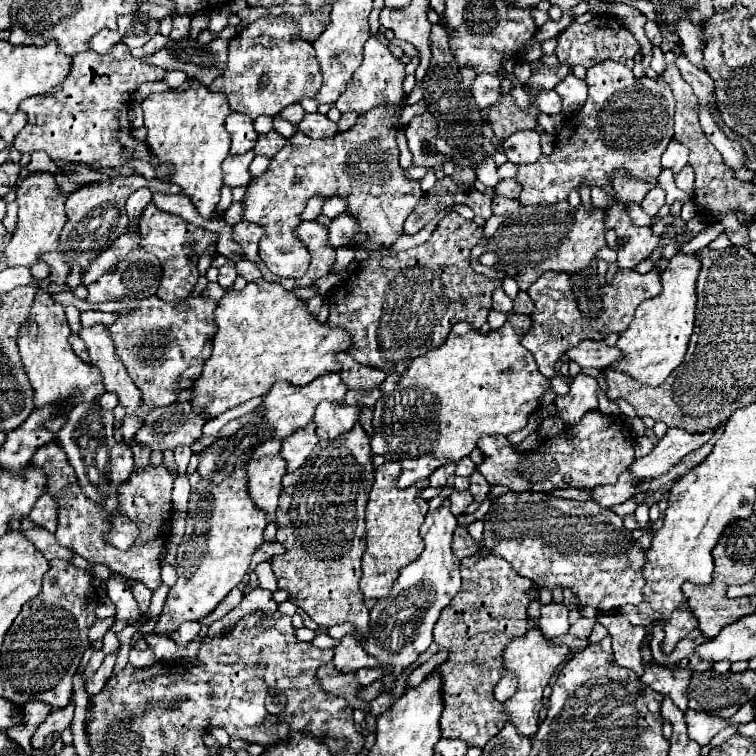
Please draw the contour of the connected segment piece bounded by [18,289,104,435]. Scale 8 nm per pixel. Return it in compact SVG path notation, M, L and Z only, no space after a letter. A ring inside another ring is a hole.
M38 289L36 299L30 311L30 321L22 327L18 337L20 357L26 369L26 375L34 389L34 411L42 407L54 407L56 411L44 421L44 427L56 435L68 419L68 411L76 407L76 403L98 403L100 395L104 393L100 371L74 355L70 343L70 327L64 317L64 307L54 303L48 291ZM58 405L58 407L56 407Z

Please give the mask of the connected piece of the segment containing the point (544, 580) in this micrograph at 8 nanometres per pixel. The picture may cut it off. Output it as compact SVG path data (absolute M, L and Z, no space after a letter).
M508 491L508 493L496 497L492 509L488 511L488 515L486 515L486 519L484 519L484 541L482 541L482 543L484 543L484 547L486 547L492 555L500 555L502 559L506 559L506 561L514 567L514 571L516 571L518 575L532 579L538 587L546 587L546 589L550 589L550 591L554 591L556 587L560 587L560 589L572 589L572 591L578 595L582 607L588 605L588 607L592 607L592 609L596 609L596 611L602 613L602 611L618 609L618 607L622 607L622 605L626 605L626 603L632 603L632 605L640 605L640 603L642 603L642 597L644 597L644 593L642 593L642 587L644 587L642 569L644 569L644 563L646 563L646 551L644 551L644 549L640 547L640 543L632 537L632 533L624 529L622 517L618 517L618 515L612 513L610 509L600 507L598 503L580 503L580 501L570 501L570 499L564 499L564 503L562 503L562 497L552 497L550 493L512 493L512 491Z

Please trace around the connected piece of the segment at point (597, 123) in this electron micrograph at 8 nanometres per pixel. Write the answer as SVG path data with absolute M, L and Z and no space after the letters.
M606 59L604 63L596 63L596 65L588 67L584 81L586 81L586 85L588 85L588 99L586 99L584 107L582 107L576 115L572 115L572 117L564 123L564 127L558 131L556 143L554 143L554 151L552 151L550 155L542 155L542 157L538 159L538 163L520 163L520 165L518 165L518 175L516 175L514 179L522 185L522 191L520 191L520 195L518 195L514 201L518 201L520 207L528 207L528 205L554 205L554 203L566 201L566 199L568 199L568 193L570 193L572 189L580 189L580 185L584 185L584 183L588 183L590 187L600 187L600 189L604 189L608 195L614 197L616 193L614 193L614 187L612 187L612 173L614 173L616 169L620 169L620 167L628 169L628 177L632 177L632 179L636 179L636 181L652 181L652 179L658 179L658 175L660 175L660 171L662 171L662 167L660 167L660 155L666 151L666 147L668 147L668 143L670 143L670 139L672 139L674 95L672 95L672 89L668 87L668 83L664 83L662 79L650 79L650 77L636 79L636 77L632 75L632 69L628 69L626 65L620 65L620 63L612 61L612 59Z

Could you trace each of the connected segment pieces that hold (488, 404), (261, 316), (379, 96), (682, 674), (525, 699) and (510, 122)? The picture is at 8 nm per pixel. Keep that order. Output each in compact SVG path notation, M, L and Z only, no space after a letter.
M510 313L508 321L498 331L482 335L480 331L474 331L470 323L460 321L452 327L444 345L430 349L420 359L414 359L404 375L386 377L386 381L380 385L382 397L374 405L374 435L370 437L370 445L374 455L384 455L386 461L396 461L402 465L402 473L396 483L400 489L426 479L434 469L448 461L460 461L462 457L470 455L482 433L510 435L526 425L528 415L540 405L540 395L550 387L550 381L540 375L528 349L520 345L520 337L528 331L530 323L532 321L528 315Z
M258 279L248 283L242 291L226 293L214 311L216 321L216 335L212 341L212 357L204 361L200 379L190 387L190 403L194 409L202 409L202 415L208 419L216 419L220 413L236 407L252 397L264 395L276 381L286 381L290 385L308 385L312 379L324 373L338 373L342 365L334 359L338 351L346 351L352 345L352 337L344 329L330 329L326 323L318 323L306 303L298 299L292 291L286 291L278 283L270 283L266 279Z
M370 37L364 43L364 59L362 65L354 71L348 89L340 95L340 99L336 101L336 107L340 113L348 113L354 111L358 115L368 113L374 107L386 105L386 107L396 107L402 103L404 99L404 91L402 91L402 81L404 81L406 73L404 73L404 63L394 57L390 53L390 49L386 45L382 45L376 37Z
M644 661L644 675L640 681L663 696L668 695L682 712L688 710L688 698L685 693L690 682L692 671L672 669L658 665L656 661Z
M532 627L524 637L516 637L506 645L504 655L502 655L504 671L512 673L516 677L518 689L510 699L506 699L502 703L502 707L504 707L504 713L508 713L510 723L516 727L516 731L520 731L520 735L534 737L534 733L538 731L538 711L542 705L542 691L548 685L556 667L566 659L568 653L570 653L570 649L564 645L560 645L560 647L548 645L546 637L540 633L538 627Z
M504 95L500 103L496 103L489 108L486 119L489 123L492 123L494 135L504 139L514 131L534 129L538 113L540 111L534 105L530 107L530 111L522 111L520 107L516 107L516 101L510 95Z

